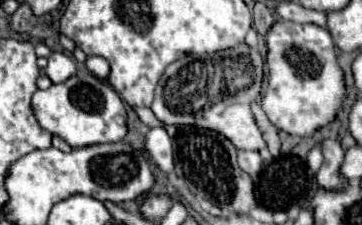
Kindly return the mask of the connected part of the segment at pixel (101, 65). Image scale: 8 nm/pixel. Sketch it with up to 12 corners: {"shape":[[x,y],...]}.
{"shape":[[88,57],[88,67],[98,79],[106,79],[110,65],[102,57]]}

